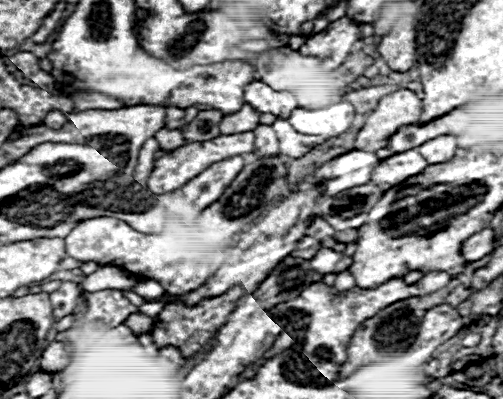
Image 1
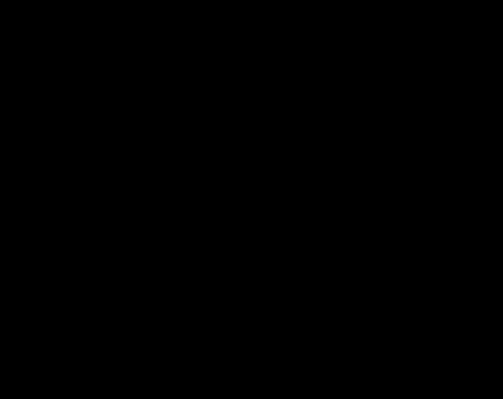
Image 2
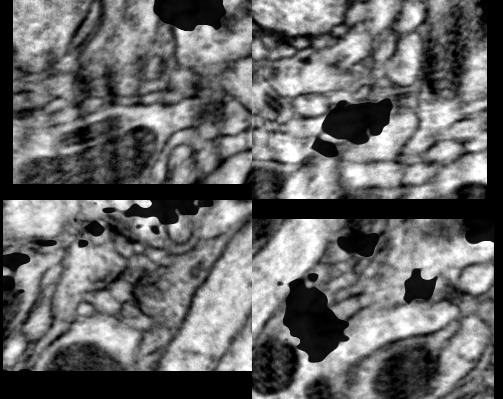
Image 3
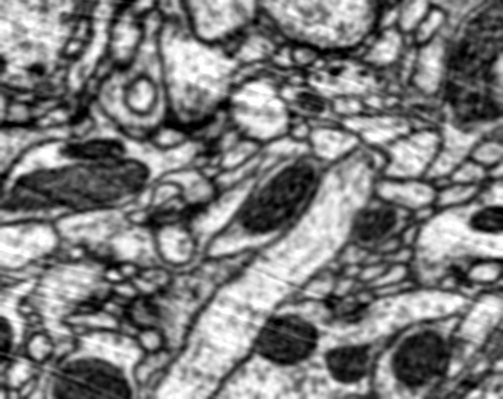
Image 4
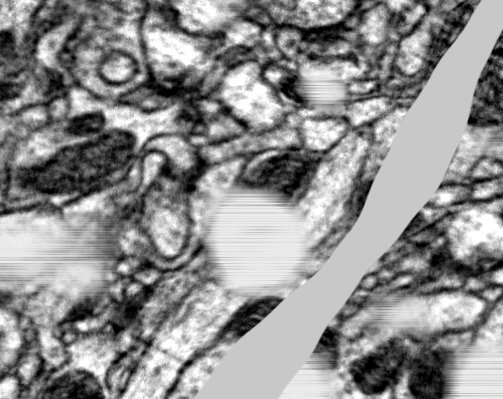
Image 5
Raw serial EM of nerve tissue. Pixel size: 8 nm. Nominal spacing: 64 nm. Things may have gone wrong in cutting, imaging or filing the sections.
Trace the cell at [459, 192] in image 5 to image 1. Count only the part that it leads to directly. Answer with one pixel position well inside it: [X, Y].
[353, 169]

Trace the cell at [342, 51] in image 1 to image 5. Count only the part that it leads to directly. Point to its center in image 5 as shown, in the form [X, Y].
[377, 28]

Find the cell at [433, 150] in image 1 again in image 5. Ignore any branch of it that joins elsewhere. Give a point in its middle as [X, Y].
[489, 168]

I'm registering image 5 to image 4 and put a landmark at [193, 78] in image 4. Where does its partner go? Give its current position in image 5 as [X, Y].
[177, 59]

